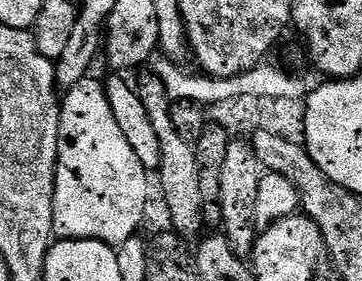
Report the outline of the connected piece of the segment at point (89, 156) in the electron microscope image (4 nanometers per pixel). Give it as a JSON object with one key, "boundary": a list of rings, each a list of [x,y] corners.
{"boundary":[[[88,78],[77,82],[62,97],[59,110],[59,153],[53,194],[53,226],[60,240],[100,240],[112,246],[124,244],[140,231],[139,223],[147,212],[147,176],[149,169],[141,166],[137,154],[129,147],[117,118],[109,106],[104,81]]]}

